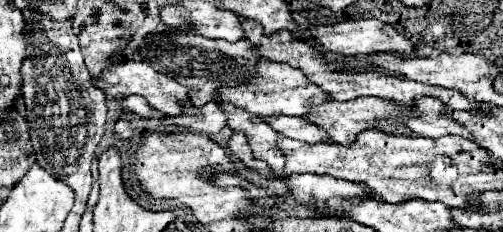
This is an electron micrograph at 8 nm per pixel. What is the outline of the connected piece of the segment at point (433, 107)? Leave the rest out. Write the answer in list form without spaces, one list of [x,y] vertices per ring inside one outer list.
[[[417,97],[415,109],[419,113],[419,117],[411,117],[409,121],[405,121],[405,125],[415,135],[439,137],[439,135],[445,135],[445,133],[453,133],[453,135],[461,135],[465,139],[473,139],[469,135],[469,131],[465,127],[461,127],[461,123],[453,121],[453,117],[447,115],[445,105],[441,101],[437,101],[433,97]]]

